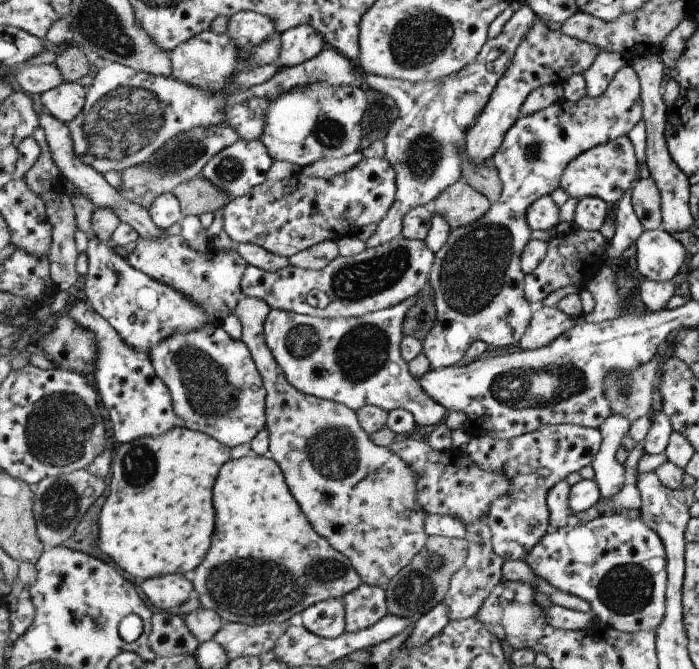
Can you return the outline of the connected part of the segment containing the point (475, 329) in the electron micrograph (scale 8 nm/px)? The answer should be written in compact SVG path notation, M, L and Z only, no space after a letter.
M627 63L615 72L607 88L599 96L583 96L579 102L561 100L539 112L522 115L506 134L501 148L493 160L503 181L501 198L492 203L485 217L471 225L453 229L447 244L436 254L429 282L436 294L437 324L423 341L424 353L429 357L432 369L447 369L461 362L470 346L477 341L509 348L521 342L530 328L536 307L526 297L526 274L522 267L522 254L531 242L533 229L528 222L530 206L540 198L553 194L562 186L567 167L586 150L626 135L641 120L641 101L637 72Z

